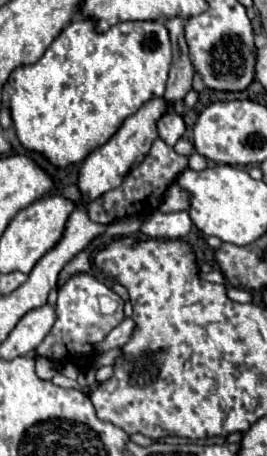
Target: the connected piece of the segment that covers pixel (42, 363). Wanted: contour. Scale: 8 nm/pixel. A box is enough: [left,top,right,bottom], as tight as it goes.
[36,357,56,379]

